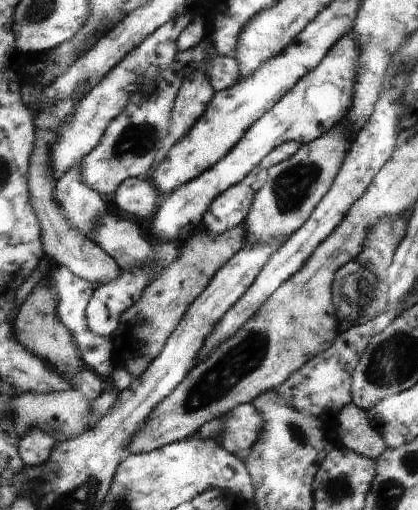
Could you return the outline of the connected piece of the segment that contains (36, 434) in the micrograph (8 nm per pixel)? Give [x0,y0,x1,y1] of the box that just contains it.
[19,427,56,467]

